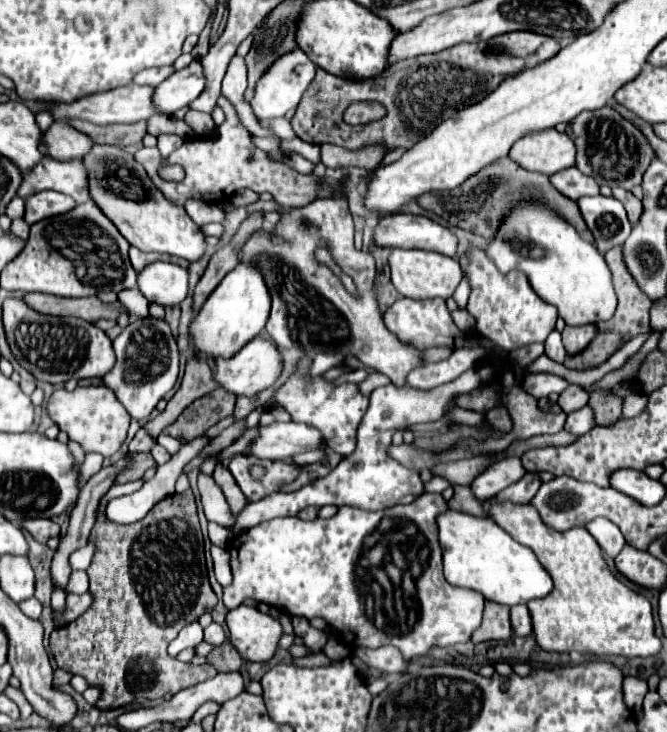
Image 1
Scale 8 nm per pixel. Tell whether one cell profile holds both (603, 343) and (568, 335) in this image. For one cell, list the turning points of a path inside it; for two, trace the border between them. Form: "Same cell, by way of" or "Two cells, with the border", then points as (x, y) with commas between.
Two cells, with the border (574, 356), (580, 354), (580, 352), (583, 352), (589, 346), (589, 343), (599, 333)

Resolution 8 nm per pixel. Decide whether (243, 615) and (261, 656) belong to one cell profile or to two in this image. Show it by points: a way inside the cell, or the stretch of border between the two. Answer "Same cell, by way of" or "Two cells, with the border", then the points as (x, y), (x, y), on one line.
Same cell, by way of (253, 632)

